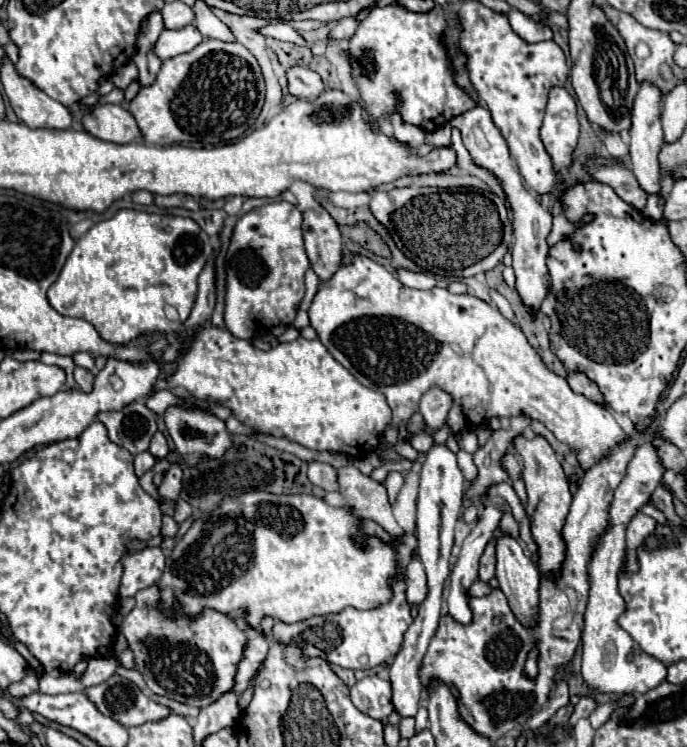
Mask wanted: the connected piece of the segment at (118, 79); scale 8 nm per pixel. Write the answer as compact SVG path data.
M129 61L129 65L123 65L121 69L117 69L117 73L113 73L113 83L115 87L127 89L127 85L137 77L137 67L133 65L133 61Z

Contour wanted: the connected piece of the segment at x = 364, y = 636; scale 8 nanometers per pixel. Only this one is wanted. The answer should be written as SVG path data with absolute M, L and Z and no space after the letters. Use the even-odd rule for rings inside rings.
M397 577L393 581L393 601L389 605L381 605L381 609L371 609L371 611L357 611L357 609L343 609L341 613L331 613L331 615L321 615L321 623L315 619L309 621L299 621L299 623L283 623L275 621L271 629L271 637L279 645L297 645L303 651L305 659L311 657L321 657L329 665L339 665L339 667L349 667L349 669L375 669L377 665L383 665L391 657L395 657L401 649L403 635L407 627L413 623L411 617L411 607L405 601L405 581ZM317 641L323 641L323 649L317 647Z

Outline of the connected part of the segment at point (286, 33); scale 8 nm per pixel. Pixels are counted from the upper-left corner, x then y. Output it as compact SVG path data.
M271 23L267 25L265 29L261 29L261 33L269 35L269 37L275 37L279 41L291 41L291 43L297 43L297 45L303 45L303 47L311 47L311 43L307 43L299 33L297 29L293 29L291 25L287 23Z

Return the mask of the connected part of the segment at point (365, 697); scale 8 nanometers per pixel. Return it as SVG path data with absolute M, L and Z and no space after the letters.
M367 675L351 687L351 701L369 717L385 721L393 711L393 687L379 675Z

